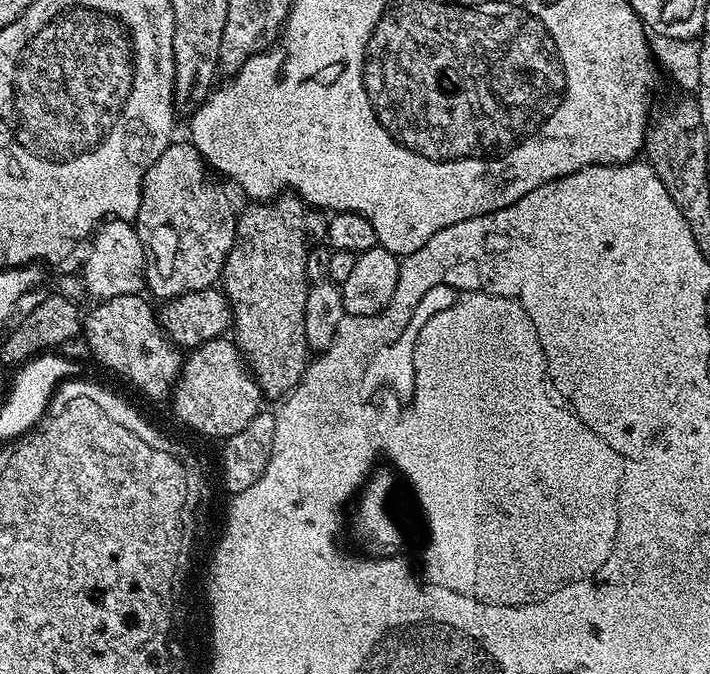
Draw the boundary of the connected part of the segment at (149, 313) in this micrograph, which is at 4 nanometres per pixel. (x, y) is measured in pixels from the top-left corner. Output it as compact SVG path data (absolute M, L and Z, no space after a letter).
M122 294L118 298L101 300L92 313L82 320L82 340L88 343L92 356L104 368L117 372L124 380L129 380L138 391L152 400L160 400L171 393L176 379L180 377L182 352L171 343L160 326L157 309L151 308L140 294Z

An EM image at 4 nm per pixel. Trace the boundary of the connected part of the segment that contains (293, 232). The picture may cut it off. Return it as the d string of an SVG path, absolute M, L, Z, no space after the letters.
M281 194L271 202L252 202L236 221L236 241L224 263L222 291L232 307L231 331L249 372L258 382L261 393L272 400L287 397L299 385L310 361L310 346L306 342L306 298L310 281L306 258L310 251L303 236L306 205L295 194Z

